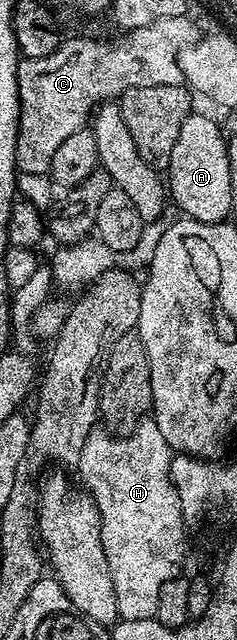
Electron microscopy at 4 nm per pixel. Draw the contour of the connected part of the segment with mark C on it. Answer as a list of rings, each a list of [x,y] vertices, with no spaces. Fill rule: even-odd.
[[[184,16],[169,18],[146,28],[136,28],[125,36],[118,36],[115,42],[93,42],[90,38],[67,37],[62,45],[48,56],[22,58],[18,64],[18,95],[20,96],[20,116],[18,117],[18,139],[16,140],[16,164],[19,174],[49,174],[52,156],[56,148],[72,136],[72,132],[83,129],[91,121],[95,110],[104,102],[121,98],[128,88],[148,88],[156,84],[183,85],[182,69],[178,63],[178,53],[185,46],[198,41],[200,30]]]

